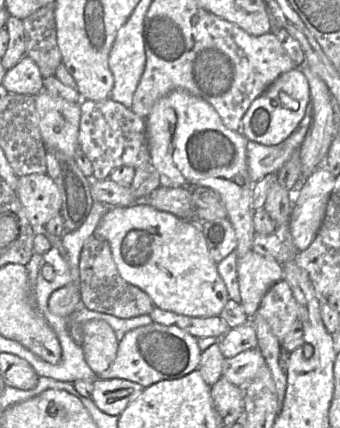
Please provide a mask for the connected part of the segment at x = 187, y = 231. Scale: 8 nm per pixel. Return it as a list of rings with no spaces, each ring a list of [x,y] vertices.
[[[148,203],[113,206],[102,216],[93,234],[109,243],[120,276],[144,291],[157,308],[189,317],[216,317],[229,300],[227,288],[210,256],[201,228],[192,220],[182,220]]]

